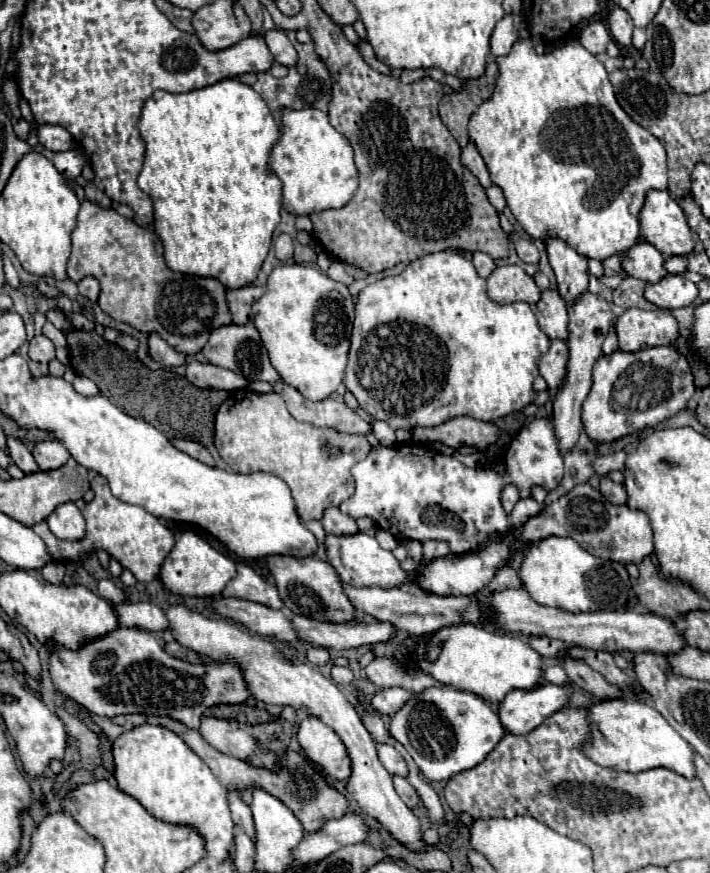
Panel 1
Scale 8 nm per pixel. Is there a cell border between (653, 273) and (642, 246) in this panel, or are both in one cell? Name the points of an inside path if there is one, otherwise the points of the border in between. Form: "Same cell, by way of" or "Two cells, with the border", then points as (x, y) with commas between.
Same cell, by way of (648, 272)

